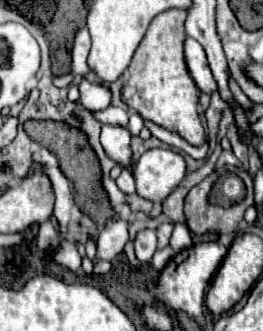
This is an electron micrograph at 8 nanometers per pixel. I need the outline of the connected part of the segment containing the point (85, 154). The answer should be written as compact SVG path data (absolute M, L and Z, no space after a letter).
M27 120L23 124L23 128L31 140L45 146L51 154L55 154L55 158L59 160L61 172L73 184L73 200L79 206L79 210L83 214L87 214L95 226L103 226L107 220L111 220L113 210L105 198L105 192L101 190L101 168L99 168L95 152L91 150L91 146L87 142L87 136L79 128L73 128L73 126L67 126L61 122L49 122L49 120L47 122Z

